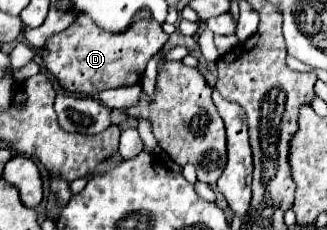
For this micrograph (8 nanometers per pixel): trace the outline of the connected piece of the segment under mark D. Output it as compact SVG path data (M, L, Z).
M79 16L67 30L51 34L45 40L43 44L45 54L41 58L45 68L59 80L63 90L75 92L75 94L91 94L91 92L101 92L105 88L121 88L121 86L137 84L145 72L147 62L165 46L167 40L169 36L163 32L161 24L157 22L135 22L125 32L113 34L113 32L101 30L93 20L87 20L87 16Z

